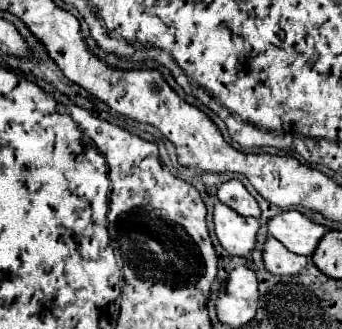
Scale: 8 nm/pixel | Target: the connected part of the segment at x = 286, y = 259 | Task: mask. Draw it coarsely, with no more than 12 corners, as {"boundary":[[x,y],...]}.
{"boundary":[[277,239],[263,243],[263,263],[273,275],[295,275],[307,257]]}

